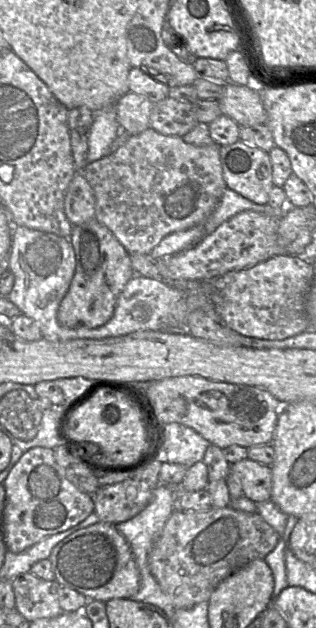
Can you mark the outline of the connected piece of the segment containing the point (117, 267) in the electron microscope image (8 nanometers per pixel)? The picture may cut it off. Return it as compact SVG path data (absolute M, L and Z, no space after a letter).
M95 218L72 226L70 242L76 258L75 274L61 301L57 320L71 329L98 328L113 316L120 293L135 275L128 252L113 233Z

